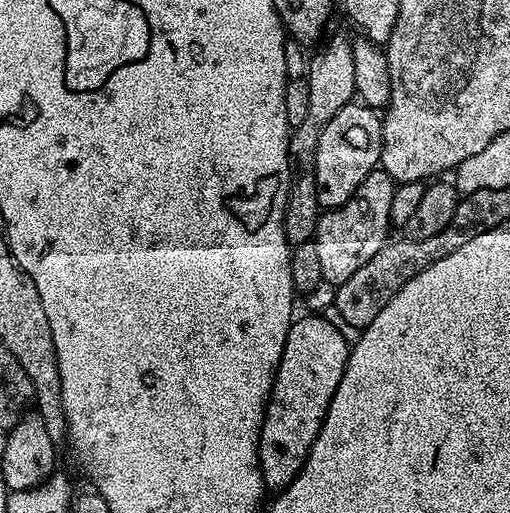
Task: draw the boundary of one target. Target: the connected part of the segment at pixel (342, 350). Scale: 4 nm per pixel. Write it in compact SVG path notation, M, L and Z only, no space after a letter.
M297 317L286 336L286 348L276 369L276 379L272 382L272 393L260 429L260 471L265 487L272 492L285 490L303 470L314 440L324 423L326 412L330 408L330 400L342 380L342 372L346 372L348 363L350 344L342 336L342 332L338 332L331 317L308 317L312 318Z

